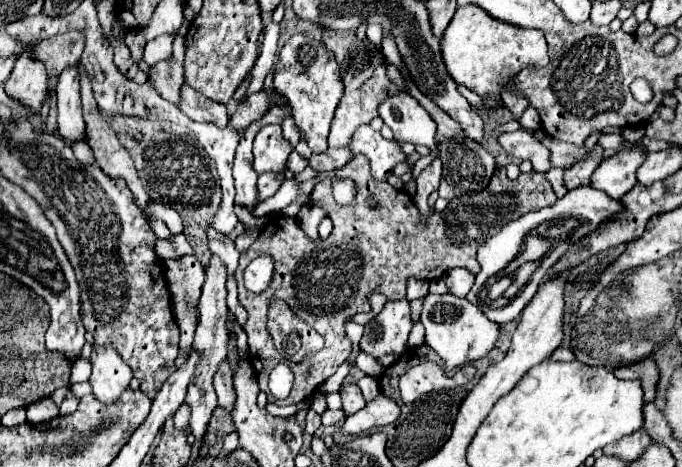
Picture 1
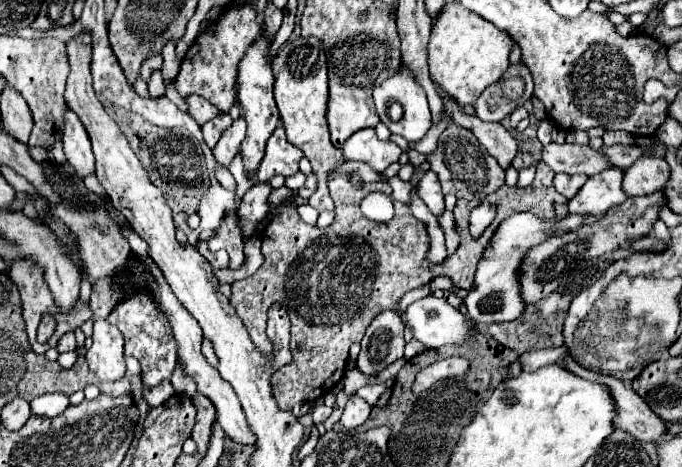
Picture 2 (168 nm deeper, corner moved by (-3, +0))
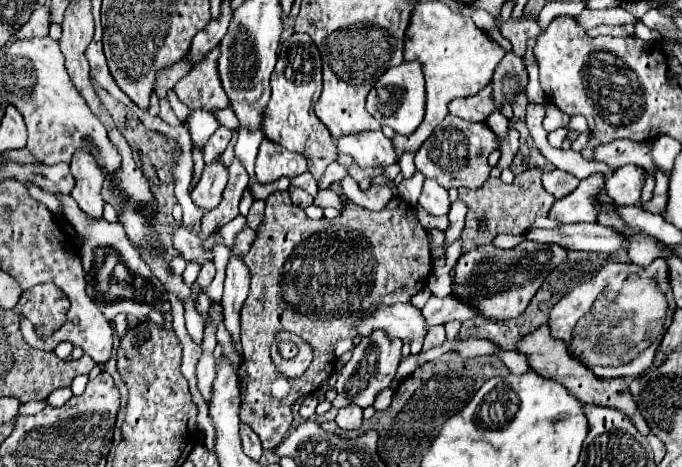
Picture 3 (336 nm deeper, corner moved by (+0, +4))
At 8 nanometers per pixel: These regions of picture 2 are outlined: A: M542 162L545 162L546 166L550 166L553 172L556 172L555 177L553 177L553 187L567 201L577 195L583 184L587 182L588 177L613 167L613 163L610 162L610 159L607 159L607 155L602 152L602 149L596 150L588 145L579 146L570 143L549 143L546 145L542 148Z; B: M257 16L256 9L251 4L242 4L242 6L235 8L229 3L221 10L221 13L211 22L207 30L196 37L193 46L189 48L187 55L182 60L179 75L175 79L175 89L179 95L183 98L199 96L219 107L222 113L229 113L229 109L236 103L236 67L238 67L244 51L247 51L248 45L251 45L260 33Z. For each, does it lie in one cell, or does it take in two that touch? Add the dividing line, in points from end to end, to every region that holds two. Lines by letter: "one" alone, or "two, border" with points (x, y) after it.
A: two, border (556, 173), (583, 173), (587, 177)
B: one

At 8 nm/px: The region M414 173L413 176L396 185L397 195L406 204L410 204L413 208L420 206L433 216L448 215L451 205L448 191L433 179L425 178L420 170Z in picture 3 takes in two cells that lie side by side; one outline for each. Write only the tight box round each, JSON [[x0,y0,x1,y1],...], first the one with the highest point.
[[397,170,425,208],[418,178,451,216]]

